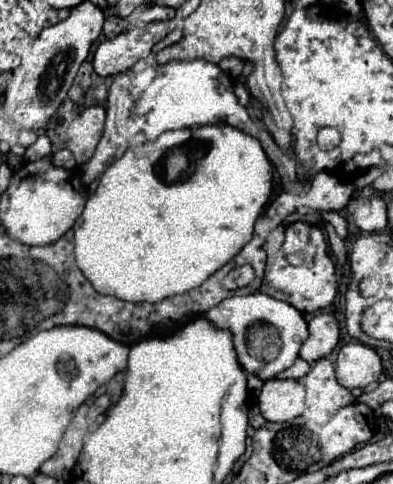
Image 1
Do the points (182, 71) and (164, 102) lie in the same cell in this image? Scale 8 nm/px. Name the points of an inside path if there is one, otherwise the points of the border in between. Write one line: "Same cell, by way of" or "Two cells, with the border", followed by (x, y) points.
Same cell, by way of (169, 86)

